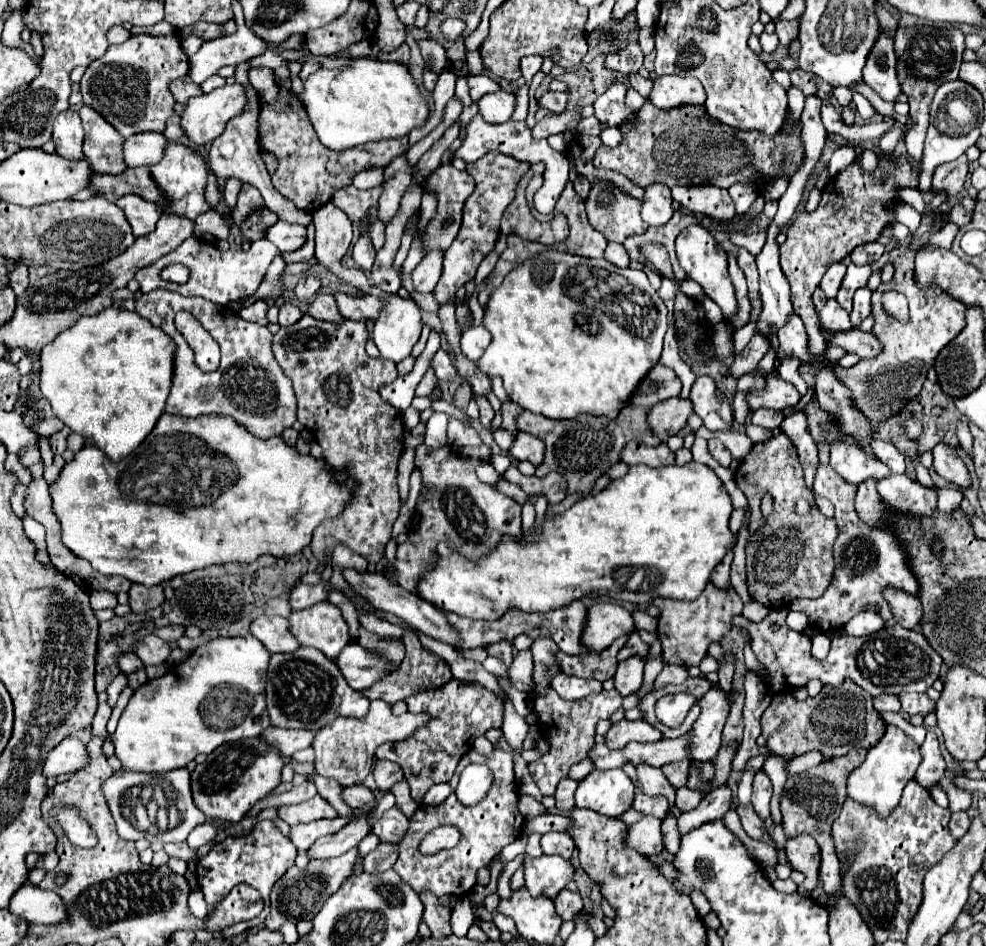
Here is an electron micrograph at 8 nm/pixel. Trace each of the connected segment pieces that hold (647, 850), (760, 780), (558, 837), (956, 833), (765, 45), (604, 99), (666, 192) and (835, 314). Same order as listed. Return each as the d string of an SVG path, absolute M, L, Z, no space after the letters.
M644 816L640 822L632 824L626 836L626 844L636 848L644 856L656 856L664 850L664 836L662 836L662 820Z
M764 770L756 772L754 776L754 790L752 790L752 806L756 814L764 820L770 816L770 798L772 798L772 782Z
M548 832L542 834L542 850L544 854L558 854L562 858L570 858L574 852L574 840L568 832Z
M954 812L950 818L950 834L958 840L970 828L970 816L966 812Z
M763 32L760 35L760 44L765 52L774 52L779 45L779 39L775 33Z
M614 82L608 86L608 90L604 94L598 96L598 100L594 102L594 116L602 124L618 126L630 116L630 110L626 110L626 106L624 106L626 90L628 90L626 84Z
M650 184L642 198L642 220L648 226L662 226L672 218L670 188L664 184Z
M830 298L826 302L826 306L820 310L820 324L822 328L830 330L830 332L840 332L840 330L850 330L850 316L846 310L842 310L842 306L838 306L836 298Z

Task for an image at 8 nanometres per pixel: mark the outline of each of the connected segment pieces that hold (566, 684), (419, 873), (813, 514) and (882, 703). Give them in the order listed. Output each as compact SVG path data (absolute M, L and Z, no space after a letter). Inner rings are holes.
M560 674L552 682L554 682L554 690L566 700L580 700L580 698L602 692L600 680L582 680L582 678L576 678L576 676Z
M496 746L494 754L490 756L480 756L476 750L470 750L460 762L458 768L450 780L452 786L452 794L438 806L420 806L416 810L416 814L410 818L410 828L406 832L406 836L400 840L398 848L400 848L400 856L394 864L394 872L418 894L422 892L432 892L436 896L442 894L454 894L454 896L466 896L472 886L476 884L476 872L484 866L488 866L488 862L506 846L512 844L522 828L524 828L524 816L518 810L518 782L514 776L514 766L512 766L512 756L506 754L504 750L500 750ZM480 760L492 768L494 772L494 786L490 788L490 792L486 794L486 798L476 804L476 806L468 806L464 808L454 790L460 778L460 772L468 766L468 764L480 764ZM436 824L452 824L456 828L460 828L462 832L462 840L458 846L450 848L450 850L440 850L434 856L422 854L420 852L420 842L422 838L436 828Z
M776 432L766 442L754 444L752 452L740 462L734 478L750 504L750 532L756 532L762 526L762 494L770 492L776 502L774 514L764 524L762 538L746 544L750 596L768 608L782 608L794 598L818 598L824 594L834 576L836 564L832 546L838 530L836 522L818 510L812 490L808 490L804 482L804 470L790 438L784 432Z
M880 694L874 698L874 708L878 712L900 712L900 700L894 694Z

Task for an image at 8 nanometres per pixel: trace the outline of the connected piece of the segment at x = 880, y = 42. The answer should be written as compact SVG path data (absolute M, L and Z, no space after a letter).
M882 32L870 52L870 58L862 70L864 82L886 102L896 102L902 92L898 76L896 76L896 56L894 56L894 40Z

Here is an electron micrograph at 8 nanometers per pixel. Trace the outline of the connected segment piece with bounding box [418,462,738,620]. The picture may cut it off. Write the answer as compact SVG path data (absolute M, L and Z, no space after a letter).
M688 462L684 466L672 464L664 468L650 468L646 464L630 466L628 474L614 480L606 490L586 496L554 520L544 520L542 536L534 530L532 536L524 534L526 544L522 546L516 538L502 538L494 552L474 564L440 542L436 568L422 576L418 594L444 610L478 620L496 620L512 606L526 612L548 612L576 598L584 598L588 592L632 604L646 604L658 596L694 600L710 582L712 570L738 542L738 534L732 534L728 526L732 510L734 506L722 480L706 464Z

